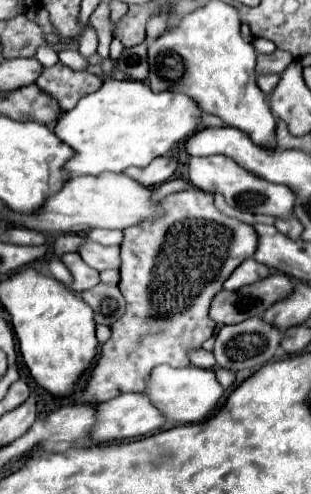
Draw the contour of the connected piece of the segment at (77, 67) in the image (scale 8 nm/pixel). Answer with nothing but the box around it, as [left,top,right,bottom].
[59,51,89,71]

